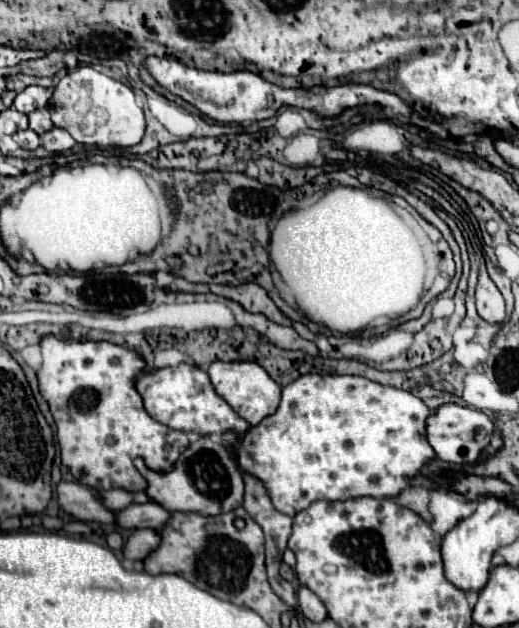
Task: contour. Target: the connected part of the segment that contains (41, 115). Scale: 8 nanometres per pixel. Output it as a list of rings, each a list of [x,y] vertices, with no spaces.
[[[36,109],[28,117],[30,117],[30,129],[34,129],[38,135],[44,135],[46,131],[50,131],[54,127],[48,109]]]

